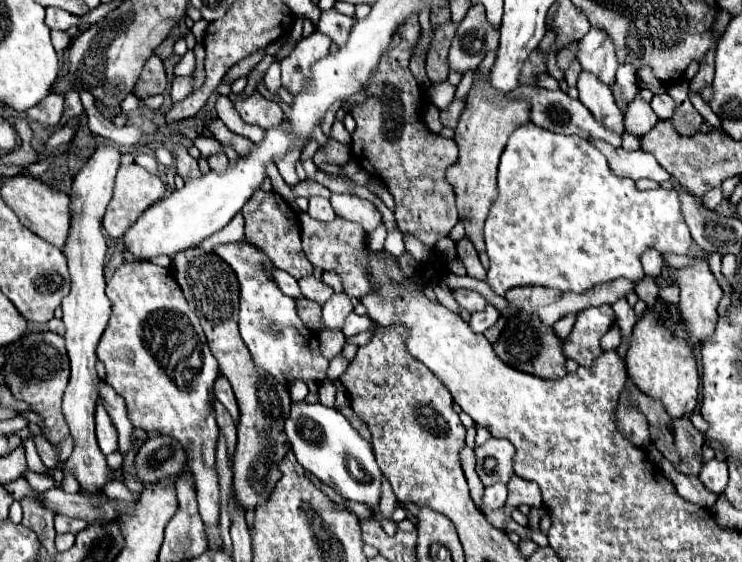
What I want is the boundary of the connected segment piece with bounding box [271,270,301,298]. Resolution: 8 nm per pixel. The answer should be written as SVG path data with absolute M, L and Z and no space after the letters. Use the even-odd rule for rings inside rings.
M273 270L271 276L273 276L273 282L277 282L277 288L279 288L283 294L287 294L287 296L291 296L291 298L301 296L299 286L297 286L297 280L295 280L293 276L289 276L289 274L283 272L283 270Z

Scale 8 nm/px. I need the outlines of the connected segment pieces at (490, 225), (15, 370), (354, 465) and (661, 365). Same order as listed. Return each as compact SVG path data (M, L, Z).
M523 124L519 126L503 154L501 154L501 162L499 162L499 198L497 202L491 206L491 212L487 216L487 222L484 225L484 236L486 253L490 259L490 267L487 271L485 282L491 286L491 290L497 296L505 296L505 292L513 286L545 286L545 288L555 288L555 290L571 290L571 292L585 292L589 288L593 288L595 284L603 284L603 282L611 282L615 278L629 278L629 280L639 280L643 276L643 270L639 266L639 258L647 248L655 248L659 254L687 254L689 246L691 246L691 234L689 228L683 220L681 214L681 202L677 198L677 190L665 190L665 188L655 188L655 190L637 190L633 180L627 178L617 178L613 172L609 172L609 164L605 162L605 156L601 156L601 152L585 138L579 136L561 136L549 130L543 130L535 124Z
M29 332L21 338L19 348L15 348L1 372L5 374L5 386L11 390L13 398L23 400L29 404L29 410L43 418L43 436L51 444L59 444L69 436L69 428L65 426L63 412L61 412L61 398L65 386L69 382L69 358L65 350L65 340L53 332Z
M291 402L291 412L285 418L285 434L291 442L291 450L297 462L323 484L331 486L339 496L367 504L369 508L379 504L381 470L377 466L373 448L353 430L353 426L339 410L327 408L319 402Z
M657 300L657 304L637 320L631 334L629 350L625 356L625 366L633 384L643 394L661 400L665 410L673 418L691 414L693 408L697 406L699 372L697 372L695 356L691 354L691 346L685 336L685 328L681 324L681 314L677 306L671 306L671 312L669 312L669 304L663 300Z

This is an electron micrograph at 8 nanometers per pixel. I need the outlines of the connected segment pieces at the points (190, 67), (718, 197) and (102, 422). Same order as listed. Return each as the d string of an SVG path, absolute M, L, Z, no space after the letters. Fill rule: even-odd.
M187 50L187 54L175 64L173 72L175 72L175 76L191 76L193 70L195 70L195 56L191 50Z
M719 188L719 190L709 190L709 192L701 198L701 204L703 204L705 208L715 208L721 200L723 200L723 194L721 194L721 188Z
M97 406L95 412L95 424L97 424L97 444L99 450L107 456L117 450L117 430L103 406Z

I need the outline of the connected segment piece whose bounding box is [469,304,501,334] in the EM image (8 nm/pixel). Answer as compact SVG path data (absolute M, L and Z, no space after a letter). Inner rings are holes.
M487 304L487 308L483 310L483 312L477 312L477 314L473 314L471 316L471 322L469 322L469 326L475 330L475 332L485 332L487 328L491 328L495 322L497 322L497 318L499 318L501 314L499 314L499 310L495 308L495 306L491 306L491 304Z

